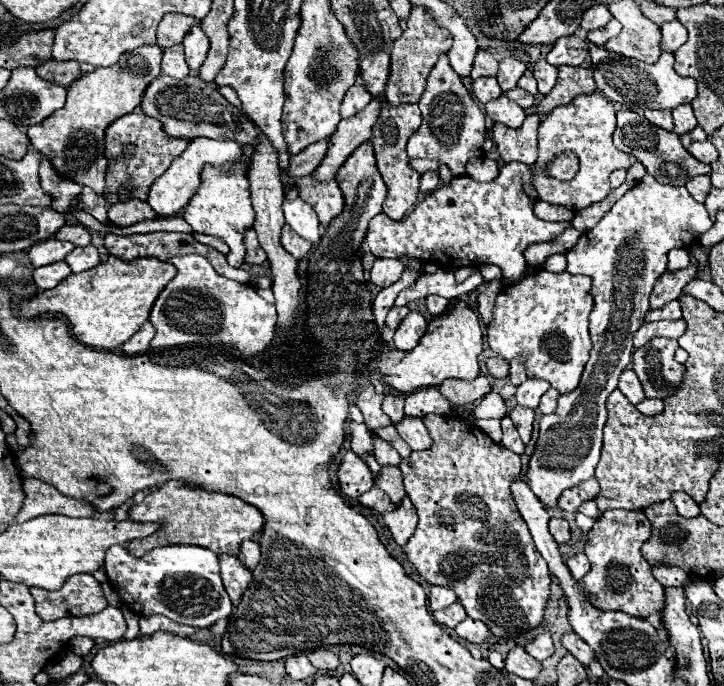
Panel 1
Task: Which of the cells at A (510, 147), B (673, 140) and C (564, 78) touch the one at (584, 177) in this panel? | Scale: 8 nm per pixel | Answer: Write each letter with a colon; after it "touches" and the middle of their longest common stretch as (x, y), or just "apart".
A: touches (537, 143)
B: touches (614, 144)
C: touches (570, 102)

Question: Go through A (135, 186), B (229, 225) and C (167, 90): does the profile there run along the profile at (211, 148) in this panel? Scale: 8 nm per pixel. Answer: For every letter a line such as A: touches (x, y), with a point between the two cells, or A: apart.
A: touches (166, 170)
B: touches (200, 172)
C: touches (220, 139)

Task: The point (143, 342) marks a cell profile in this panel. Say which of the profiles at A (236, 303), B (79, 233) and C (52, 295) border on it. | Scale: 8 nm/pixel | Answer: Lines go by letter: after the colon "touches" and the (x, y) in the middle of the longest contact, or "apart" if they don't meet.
A: touches (155, 331)
B: apart
C: touches (134, 332)

